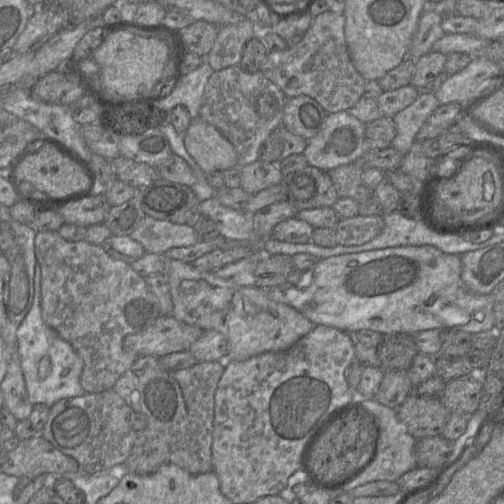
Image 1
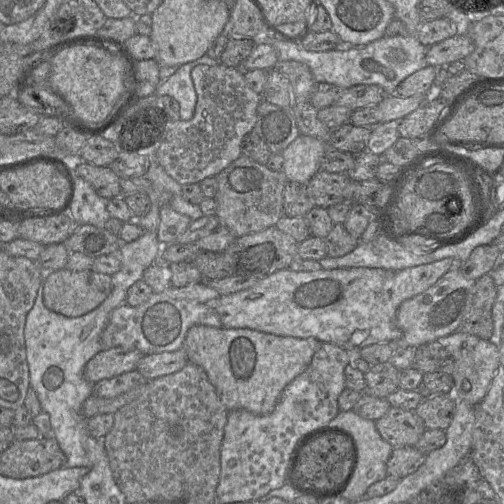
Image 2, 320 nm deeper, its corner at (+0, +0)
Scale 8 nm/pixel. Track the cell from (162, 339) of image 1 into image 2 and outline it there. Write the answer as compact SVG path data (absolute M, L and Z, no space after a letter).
M115 347L91 358L84 368L84 378L91 384L137 369L144 354L136 349Z

